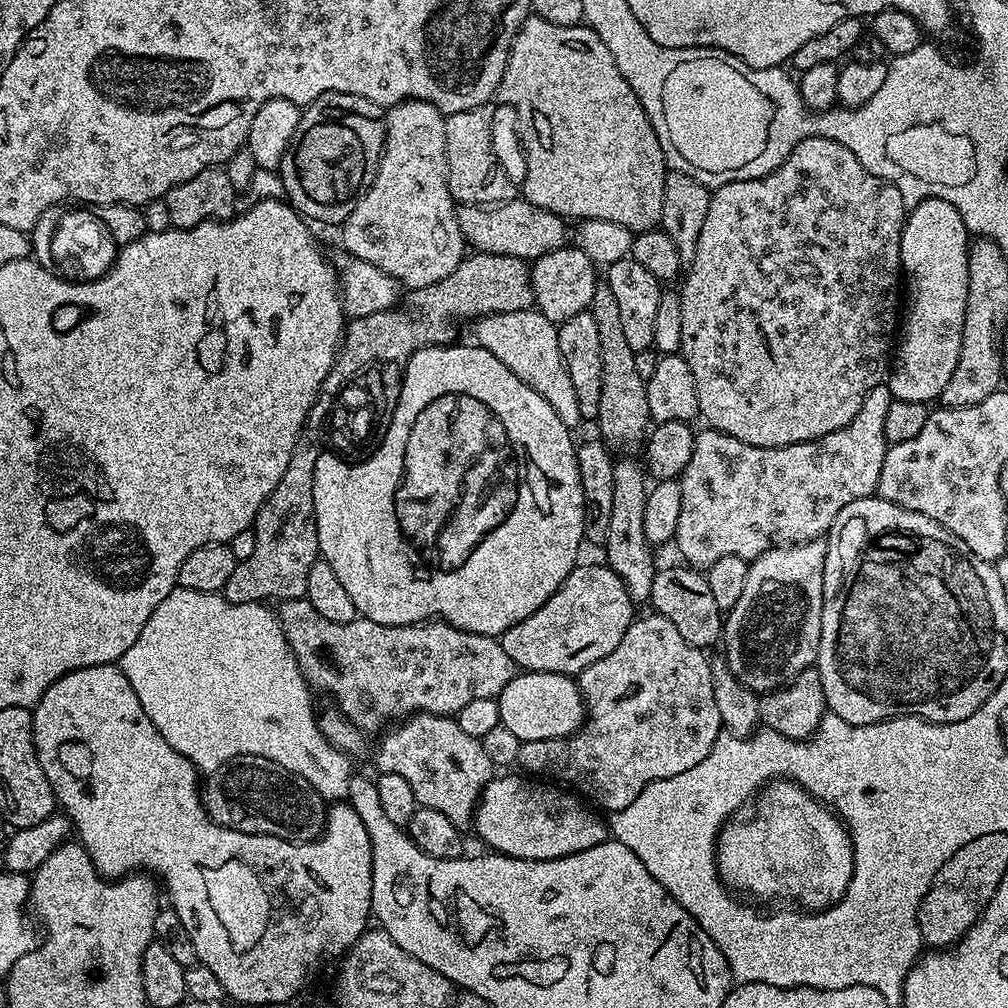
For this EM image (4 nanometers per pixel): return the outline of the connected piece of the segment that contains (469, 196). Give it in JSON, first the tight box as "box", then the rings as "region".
{"box":[446,106,518,206],"region":[[[485,106],[482,108],[475,108],[474,110],[462,110],[461,112],[451,113],[446,119],[446,166],[448,167],[448,189],[452,195],[453,200],[457,205],[462,204],[483,204],[485,206],[491,206],[493,204],[505,204],[507,200],[517,199],[518,188],[512,185],[512,180],[503,172],[502,169],[496,165],[496,144],[492,141],[492,112],[491,107]]]}

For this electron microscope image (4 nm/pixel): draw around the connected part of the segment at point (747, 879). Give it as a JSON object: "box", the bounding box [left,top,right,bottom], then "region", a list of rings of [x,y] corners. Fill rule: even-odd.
{"box":[716,778,854,910],"region":[[[787,778],[772,780],[769,784],[765,784],[755,797],[751,808],[752,813],[750,813],[745,820],[740,820],[741,818],[729,819],[724,827],[720,829],[719,836],[716,837],[716,872],[720,875],[720,881],[724,884],[724,887],[736,894],[745,892],[746,895],[753,896],[753,898],[748,897],[753,901],[793,900],[794,903],[801,904],[801,906],[796,906],[799,906],[804,910],[823,910],[831,908],[832,905],[839,902],[850,886],[850,882],[852,881],[852,871],[854,870],[852,837],[848,835],[848,830],[844,821],[841,820],[831,808],[825,806],[821,801],[817,800],[815,796],[810,795],[801,784],[796,783],[796,785],[790,786],[790,780]]]}

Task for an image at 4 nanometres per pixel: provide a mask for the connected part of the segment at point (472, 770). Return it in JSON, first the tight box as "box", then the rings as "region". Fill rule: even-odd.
{"box":[376,712,494,829],"region":[[[418,712],[393,728],[396,728],[393,732],[385,731],[379,737],[380,745],[376,748],[377,769],[380,772],[399,774],[401,778],[406,778],[406,782],[410,782],[410,790],[414,790],[414,798],[419,807],[439,810],[440,813],[446,814],[446,818],[450,818],[450,822],[454,822],[456,828],[471,829],[476,805],[480,802],[484,785],[494,779],[494,766],[490,758],[486,758],[486,750],[482,750],[479,739],[466,734],[466,730],[462,730],[462,726],[458,726],[458,722],[453,717],[435,716],[429,712]]]}

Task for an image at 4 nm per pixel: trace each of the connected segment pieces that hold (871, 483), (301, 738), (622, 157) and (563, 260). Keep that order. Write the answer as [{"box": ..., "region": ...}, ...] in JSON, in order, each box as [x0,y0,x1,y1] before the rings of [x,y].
[{"box":[674,382,892,570],"region":[[[882,382],[878,386],[874,386],[870,390],[870,394],[866,394],[866,402],[862,406],[862,410],[842,430],[834,430],[817,440],[802,442],[801,444],[791,444],[781,448],[750,446],[746,442],[738,442],[738,438],[730,438],[726,434],[717,432],[714,428],[705,427],[703,430],[697,431],[696,441],[694,442],[694,454],[690,454],[690,462],[686,466],[686,470],[678,478],[680,481],[682,510],[678,510],[678,530],[676,531],[674,548],[680,551],[680,556],[684,559],[681,561],[689,568],[707,570],[714,562],[718,562],[718,558],[737,556],[751,562],[757,560],[766,550],[777,546],[804,544],[808,540],[821,539],[831,529],[832,523],[836,521],[838,514],[842,510],[842,506],[850,506],[850,502],[858,502],[862,498],[875,493],[878,486],[878,474],[882,472],[882,462],[886,458],[890,447],[886,438],[884,422],[886,422],[886,410],[892,400],[887,383]]]},{"box":[118,586,354,801],"region":[[[177,586],[172,589],[170,595],[162,598],[162,602],[158,602],[158,610],[150,614],[150,622],[146,622],[146,626],[142,626],[142,634],[138,634],[138,642],[134,642],[134,646],[126,650],[126,654],[118,662],[118,667],[126,674],[130,686],[134,686],[134,694],[138,694],[138,702],[142,702],[142,710],[146,710],[150,722],[154,722],[158,734],[162,734],[162,738],[166,738],[166,742],[170,742],[170,746],[174,746],[178,754],[185,756],[194,765],[197,773],[211,774],[214,770],[218,770],[218,766],[230,762],[236,756],[261,756],[270,758],[278,762],[278,766],[306,778],[306,782],[310,782],[310,786],[314,786],[316,793],[323,796],[325,801],[347,801],[352,790],[354,775],[352,764],[348,761],[351,759],[345,753],[339,752],[322,734],[317,709],[312,709],[313,693],[310,691],[310,685],[300,673],[296,656],[286,642],[286,634],[280,624],[279,615],[268,608],[271,607],[264,602],[231,604],[219,592],[199,592]]]},{"box":[498,14,666,232],"region":[[[532,14],[524,21],[520,27],[520,32],[514,38],[512,49],[508,55],[508,65],[502,74],[502,82],[498,89],[498,100],[504,104],[513,104],[516,107],[516,128],[520,131],[520,144],[524,147],[524,188],[522,184],[523,199],[529,200],[534,206],[542,210],[550,210],[554,214],[573,221],[582,220],[605,220],[606,222],[618,222],[618,226],[626,226],[631,232],[645,232],[657,227],[662,218],[662,190],[664,189],[664,178],[666,175],[666,165],[662,146],[654,134],[654,126],[642,110],[642,102],[630,90],[630,82],[622,78],[622,73],[618,70],[618,65],[614,62],[614,57],[610,55],[610,50],[602,43],[602,38],[594,34],[594,30],[579,24],[555,24],[546,18]]]},{"box":[530,246,598,326],"region":[[[574,246],[550,250],[550,254],[542,254],[542,258],[531,261],[530,283],[536,299],[535,311],[543,314],[551,324],[557,326],[566,322],[566,318],[574,318],[574,314],[589,311],[598,283],[596,272],[597,265]]]}]

